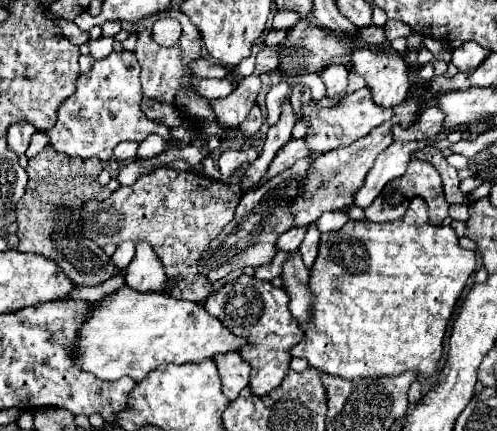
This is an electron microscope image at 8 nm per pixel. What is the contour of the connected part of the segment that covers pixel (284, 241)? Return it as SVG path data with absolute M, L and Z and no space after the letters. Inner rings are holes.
M291 228L287 230L285 234L281 234L277 238L277 250L283 250L283 252L295 252L301 244L301 240L305 238L305 230L307 228Z

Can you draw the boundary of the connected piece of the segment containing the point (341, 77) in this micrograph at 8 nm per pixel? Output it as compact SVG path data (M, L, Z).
M329 64L329 66L325 66L325 72L321 72L319 76L327 86L327 96L329 98L341 96L345 92L345 88L347 88L347 68L345 66Z

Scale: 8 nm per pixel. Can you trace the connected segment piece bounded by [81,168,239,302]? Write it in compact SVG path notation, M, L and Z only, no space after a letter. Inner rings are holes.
M157 168L141 176L133 186L119 186L107 200L89 200L83 210L83 234L95 240L99 248L105 244L121 244L123 240L149 242L159 256L167 278L177 278L169 292L177 300L203 302L211 294L207 277L197 272L197 262L209 242L233 220L239 204L231 186L215 182L199 172L179 172L173 168Z

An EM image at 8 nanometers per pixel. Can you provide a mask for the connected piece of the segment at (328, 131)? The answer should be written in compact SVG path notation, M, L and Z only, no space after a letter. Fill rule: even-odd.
M361 88L353 94L345 94L339 100L339 104L333 108L319 108L311 100L309 104L303 106L303 120L309 122L309 130L305 134L305 140L307 140L307 146L311 152L329 152L329 150L335 150L339 146L353 144L355 140L363 138L379 124L391 120L391 116L393 116L391 108L381 108L371 100L369 88Z

